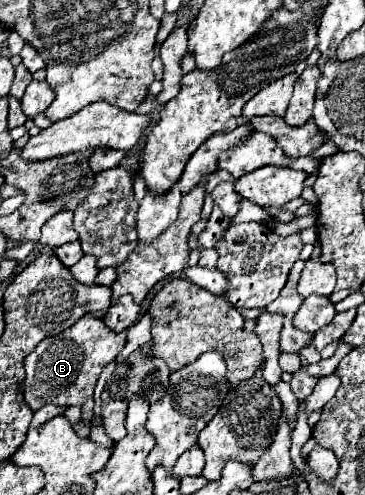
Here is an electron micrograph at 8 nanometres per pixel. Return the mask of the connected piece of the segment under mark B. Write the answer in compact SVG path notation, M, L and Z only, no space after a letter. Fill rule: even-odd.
M95 315L81 317L73 327L65 329L57 337L43 339L35 351L25 357L25 383L23 383L23 397L27 405L37 411L43 405L77 405L81 407L83 421L89 423L93 419L93 389L97 379L107 363L111 363L117 353L125 347L125 333L111 333L107 331L105 323Z

